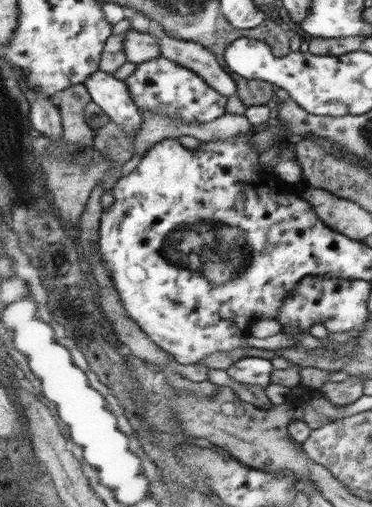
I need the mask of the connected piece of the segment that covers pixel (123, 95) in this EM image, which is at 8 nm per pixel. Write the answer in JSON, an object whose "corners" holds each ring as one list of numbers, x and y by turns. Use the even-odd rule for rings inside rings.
{"corners":[[98,70,84,80,83,84,87,87,91,100,96,102,122,131,127,131,130,134,136,133,141,128,143,115,134,105,125,81,116,79,113,74]]}

